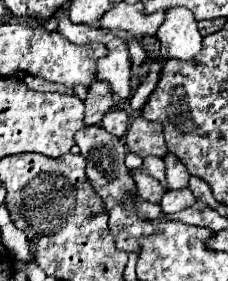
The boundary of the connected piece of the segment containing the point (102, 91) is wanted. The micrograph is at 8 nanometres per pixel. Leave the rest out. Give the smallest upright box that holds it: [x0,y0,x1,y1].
[84,82,112,126]

